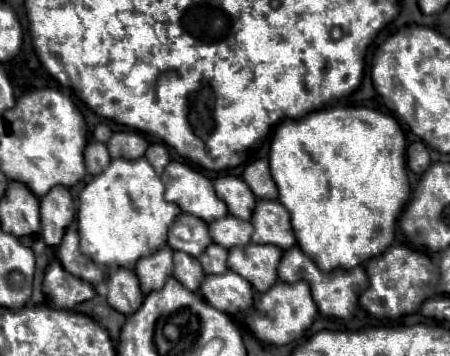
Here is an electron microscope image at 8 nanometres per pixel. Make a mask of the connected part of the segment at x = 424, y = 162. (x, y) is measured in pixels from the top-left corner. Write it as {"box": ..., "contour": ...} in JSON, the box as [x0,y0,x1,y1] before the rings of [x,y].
{"box":[408,142,430,174],"contour":[[[412,142],[408,146],[408,168],[414,172],[414,174],[422,174],[428,166],[430,166],[430,156],[428,156],[428,148],[424,142]]]}

